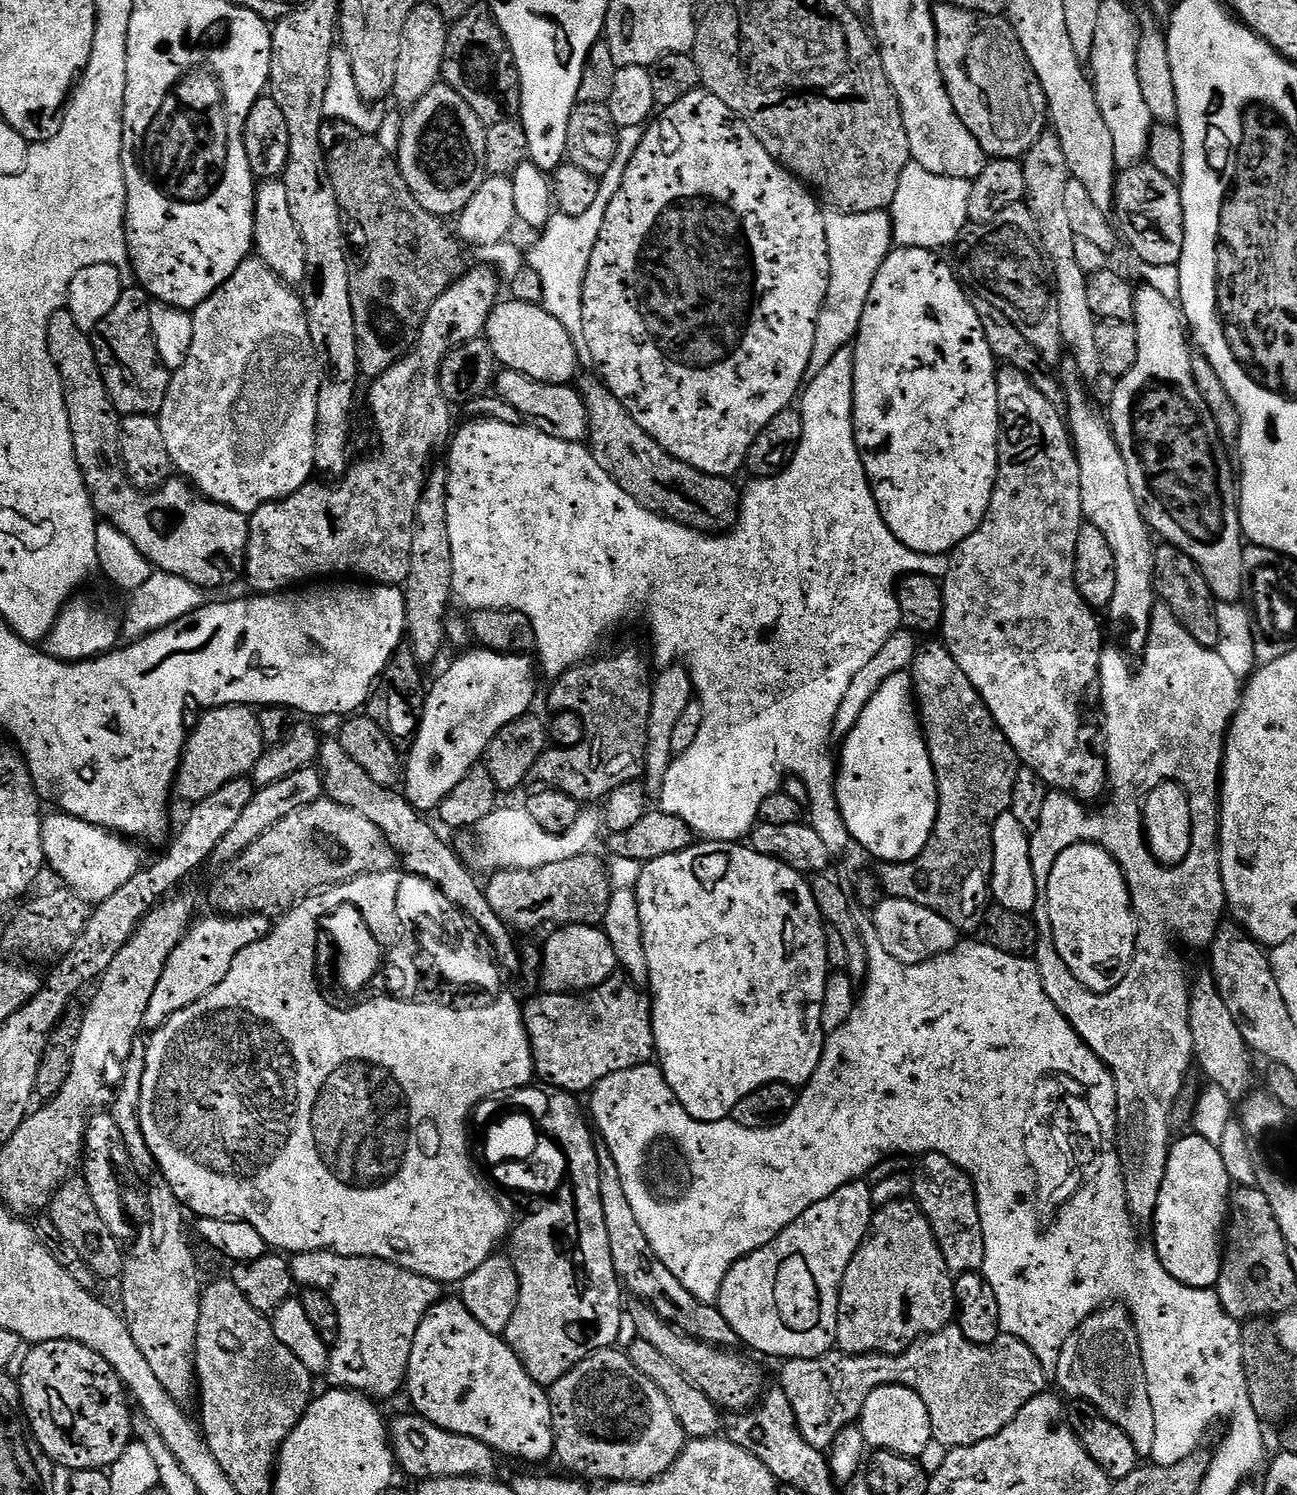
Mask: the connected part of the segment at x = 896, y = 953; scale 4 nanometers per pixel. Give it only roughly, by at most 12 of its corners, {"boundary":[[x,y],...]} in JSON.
{"boundary":[[884,898],[871,918],[886,954],[924,964],[958,943],[942,914]]}

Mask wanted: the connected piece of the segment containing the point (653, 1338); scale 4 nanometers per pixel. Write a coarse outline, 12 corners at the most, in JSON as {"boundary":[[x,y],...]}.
{"boundary":[[642,1300],[627,1305],[650,1342],[717,1408],[761,1399],[764,1372],[739,1351],[704,1344]]}

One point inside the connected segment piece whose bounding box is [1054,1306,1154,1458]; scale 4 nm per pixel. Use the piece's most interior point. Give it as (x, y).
(1101, 1362)

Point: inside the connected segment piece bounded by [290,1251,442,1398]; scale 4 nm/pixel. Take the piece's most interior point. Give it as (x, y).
(380, 1305)

